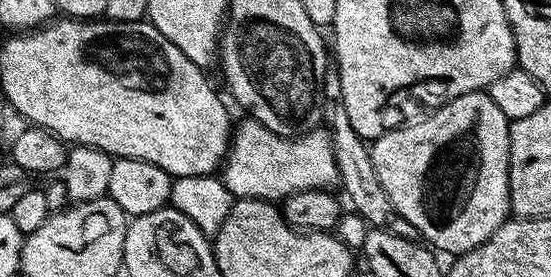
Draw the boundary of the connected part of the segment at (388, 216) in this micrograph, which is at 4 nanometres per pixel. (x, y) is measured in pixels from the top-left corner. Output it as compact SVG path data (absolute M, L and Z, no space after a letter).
M326 64L321 90L325 96L323 125L328 129L329 138L333 144L339 189L343 197L343 192L345 192L344 200L347 205L347 200L349 200L348 208L352 212L358 213L370 229L391 231L391 235L403 235L403 239L418 240L417 229L411 227L411 223L407 223L407 219L403 219L403 215L399 215L399 211L395 211L387 191L383 191L383 183L379 183L379 175L375 175L375 163L369 154L370 146L364 137L357 134L355 127L351 127L351 123L347 119L347 107L343 107L343 91L336 64Z

